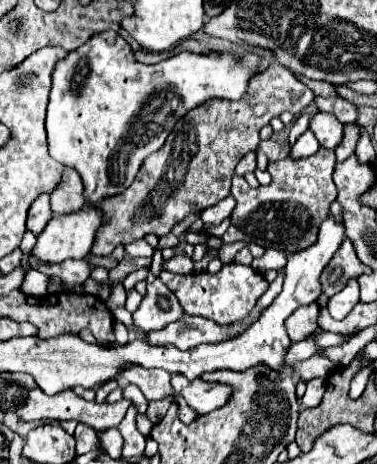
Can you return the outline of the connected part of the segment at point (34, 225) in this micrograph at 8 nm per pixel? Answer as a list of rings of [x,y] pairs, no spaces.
[[[42,193],[30,207],[28,211],[28,223],[26,227],[32,231],[32,233],[40,233],[46,223],[52,219],[52,211],[50,211],[50,195],[48,193]]]

